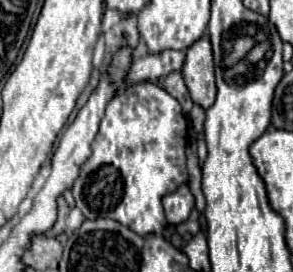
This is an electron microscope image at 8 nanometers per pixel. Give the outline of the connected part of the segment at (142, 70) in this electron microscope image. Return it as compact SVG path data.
M163 51L159 55L145 55L131 63L125 85L139 81L159 81L173 71L181 71L185 63L183 51Z

